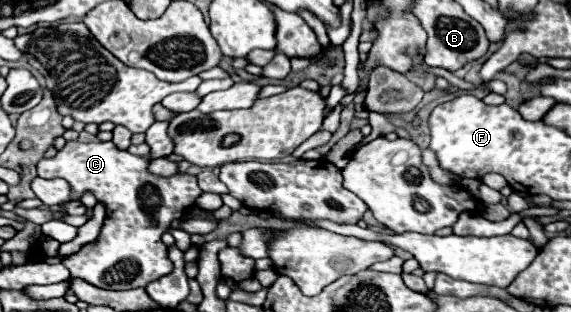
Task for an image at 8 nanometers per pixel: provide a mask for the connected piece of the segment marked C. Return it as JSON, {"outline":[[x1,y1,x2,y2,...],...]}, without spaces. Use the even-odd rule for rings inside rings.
{"outline":[[154,122,146,130,146,143,150,147,147,157,132,156,126,150,116,148,114,142,84,144,80,140,70,140,64,144,62,150,56,152,56,156,38,160,36,170,40,178,64,178,74,192,92,190,100,202,110,202,108,216,104,220,102,232,98,234,100,240,94,240,82,246,76,254,62,258,62,264,70,270,72,278,84,278,100,288,128,290,138,286,144,288,154,278,166,276,173,269,168,258,168,248,160,240,160,236,170,228,170,222,174,218,182,218,186,212,192,210,194,200,196,196,200,196,202,190,196,184,196,176,178,174,162,178,152,176,146,170,150,160,166,157,174,151,174,142,168,138,166,128,168,122],[108,196,116,196,116,200,110,200]]}

